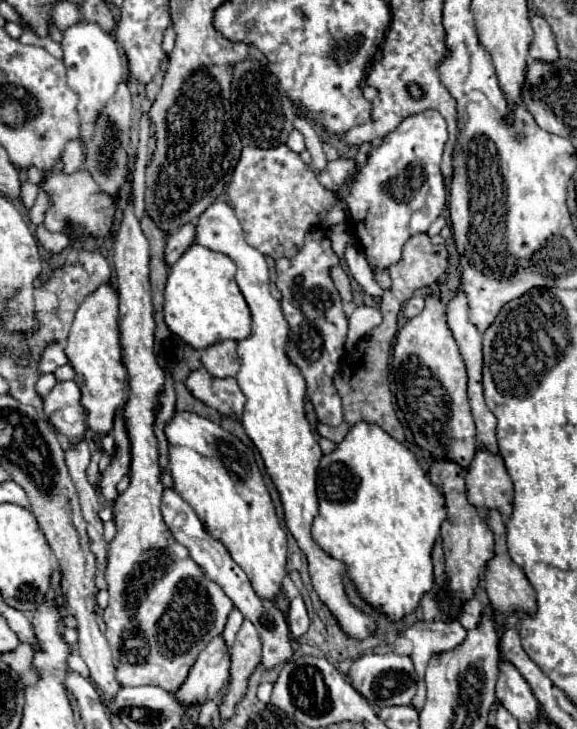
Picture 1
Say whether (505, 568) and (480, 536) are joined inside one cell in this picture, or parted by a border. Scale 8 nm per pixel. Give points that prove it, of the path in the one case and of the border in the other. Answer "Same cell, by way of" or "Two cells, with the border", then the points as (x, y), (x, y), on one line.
Two cells, with the border (481, 587), (480, 576), (486, 563), (493, 557), (495, 545), (494, 536), (490, 526), (487, 524), (484, 511)

